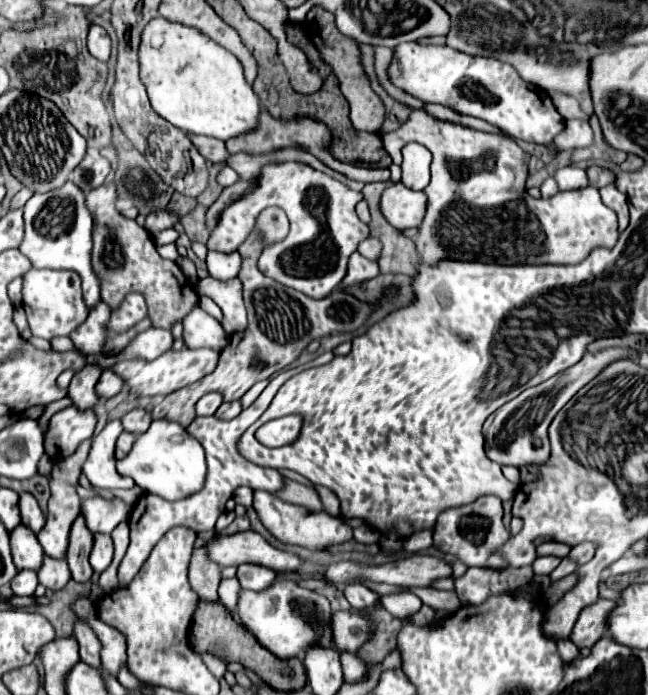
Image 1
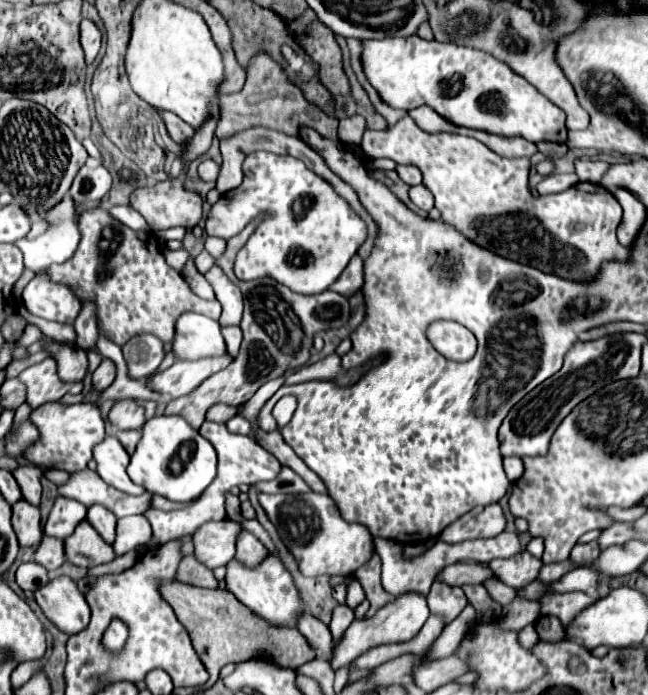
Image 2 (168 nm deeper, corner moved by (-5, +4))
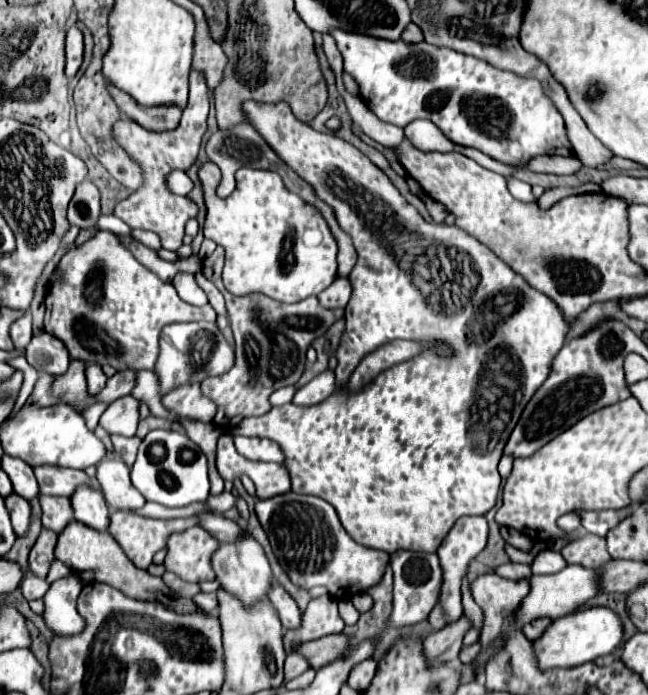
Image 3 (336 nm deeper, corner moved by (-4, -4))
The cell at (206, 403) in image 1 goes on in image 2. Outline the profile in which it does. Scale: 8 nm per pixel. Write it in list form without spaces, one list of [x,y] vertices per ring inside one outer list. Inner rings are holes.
[[[215,403],[207,411],[207,419],[209,421],[217,421],[217,423],[225,423],[227,417],[231,417],[231,413],[237,413],[237,409],[235,407],[229,407],[225,403]]]

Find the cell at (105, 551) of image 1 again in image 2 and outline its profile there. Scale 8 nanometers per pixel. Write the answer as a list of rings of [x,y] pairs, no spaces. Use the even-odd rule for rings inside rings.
[[[93,505],[89,511],[87,511],[87,521],[97,529],[97,533],[103,537],[105,543],[113,543],[115,541],[115,515],[107,509],[103,509],[101,505]]]

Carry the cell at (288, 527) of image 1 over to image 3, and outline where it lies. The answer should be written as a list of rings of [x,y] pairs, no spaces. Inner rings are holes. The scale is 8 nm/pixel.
[[[288,491],[284,495],[256,501],[256,515],[270,539],[276,559],[296,587],[312,589],[322,585],[334,599],[340,601],[348,595],[354,597],[356,593],[362,593],[382,581],[390,555],[358,545],[346,533],[330,503],[322,501],[320,497]]]

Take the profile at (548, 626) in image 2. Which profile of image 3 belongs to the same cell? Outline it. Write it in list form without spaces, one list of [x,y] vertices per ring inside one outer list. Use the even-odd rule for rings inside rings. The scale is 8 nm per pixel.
[[[540,617],[540,619],[534,619],[534,621],[526,623],[522,631],[524,631],[524,635],[526,635],[530,641],[534,641],[536,637],[540,637],[540,635],[544,633],[544,629],[546,629],[550,623],[552,623],[550,617]]]

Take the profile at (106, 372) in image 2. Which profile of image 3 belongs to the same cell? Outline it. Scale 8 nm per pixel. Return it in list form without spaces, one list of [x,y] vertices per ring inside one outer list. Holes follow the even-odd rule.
[[[94,363],[86,365],[86,381],[88,381],[88,393],[90,393],[90,397],[94,397],[94,393],[100,393],[102,385],[106,385],[106,379],[108,377],[102,373],[100,365],[94,365]]]

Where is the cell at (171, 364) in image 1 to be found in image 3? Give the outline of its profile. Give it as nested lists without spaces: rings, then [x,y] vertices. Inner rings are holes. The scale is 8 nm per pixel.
[[[182,385],[182,389],[170,391],[162,397],[162,405],[178,417],[188,417],[202,423],[212,423],[216,415],[216,403],[202,395],[200,385]]]

